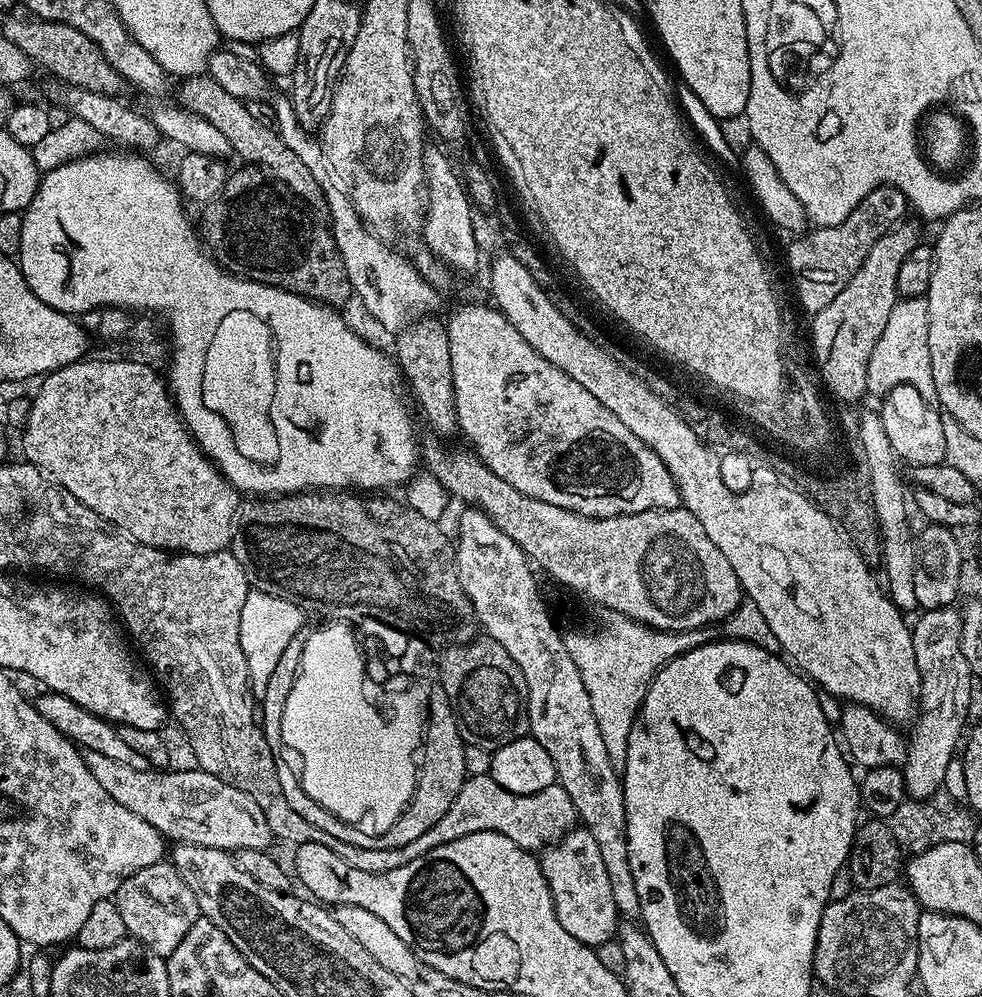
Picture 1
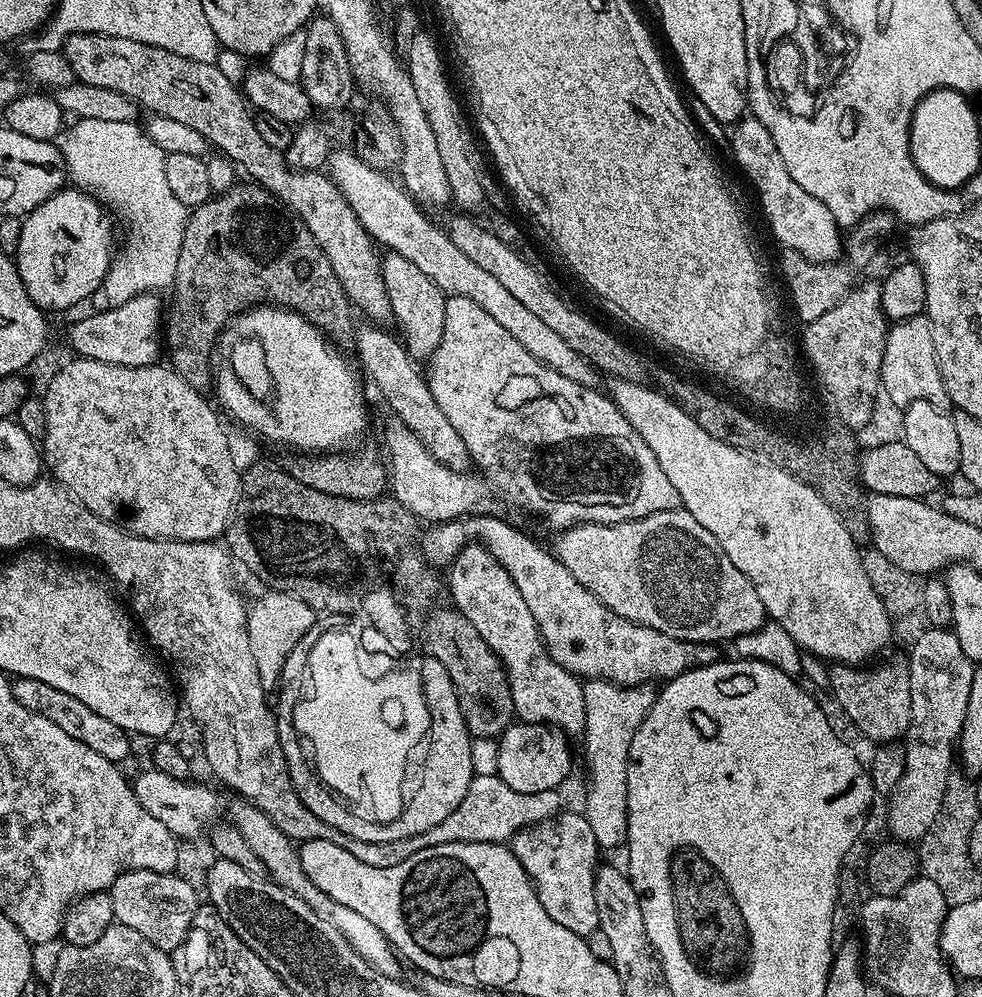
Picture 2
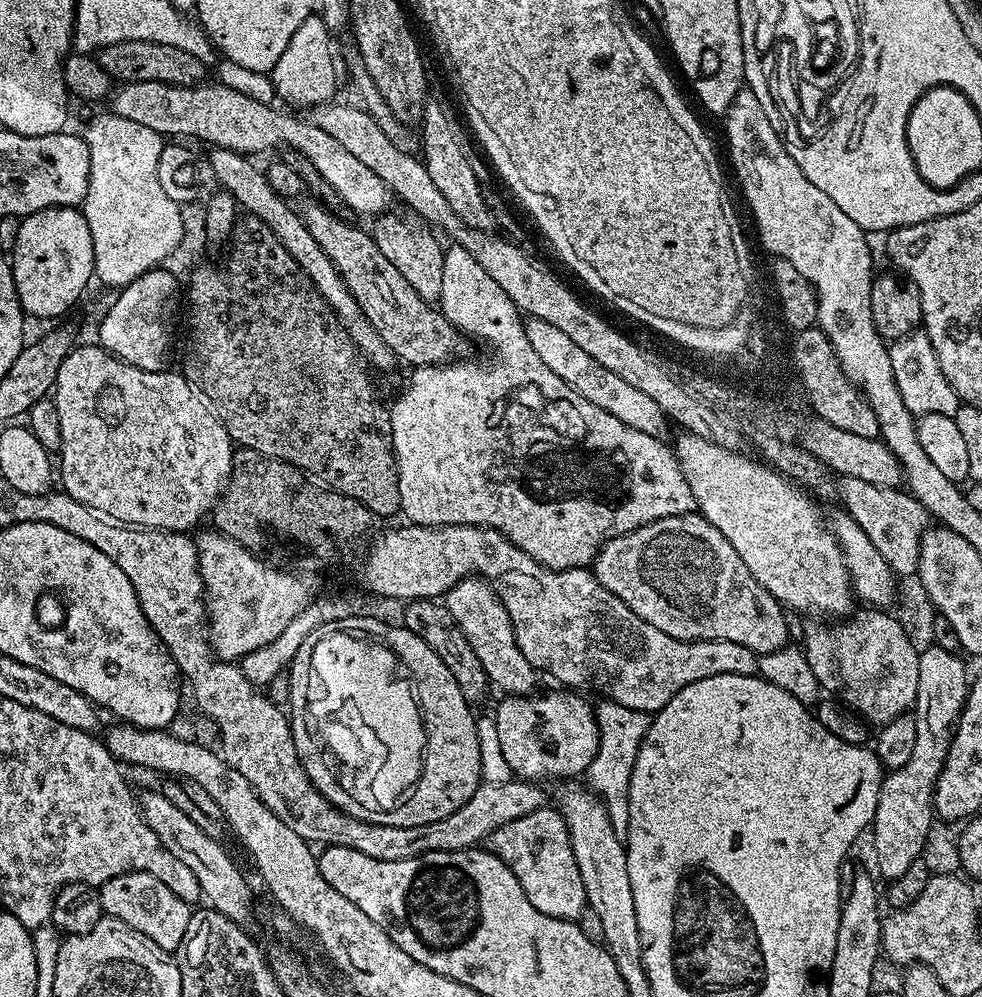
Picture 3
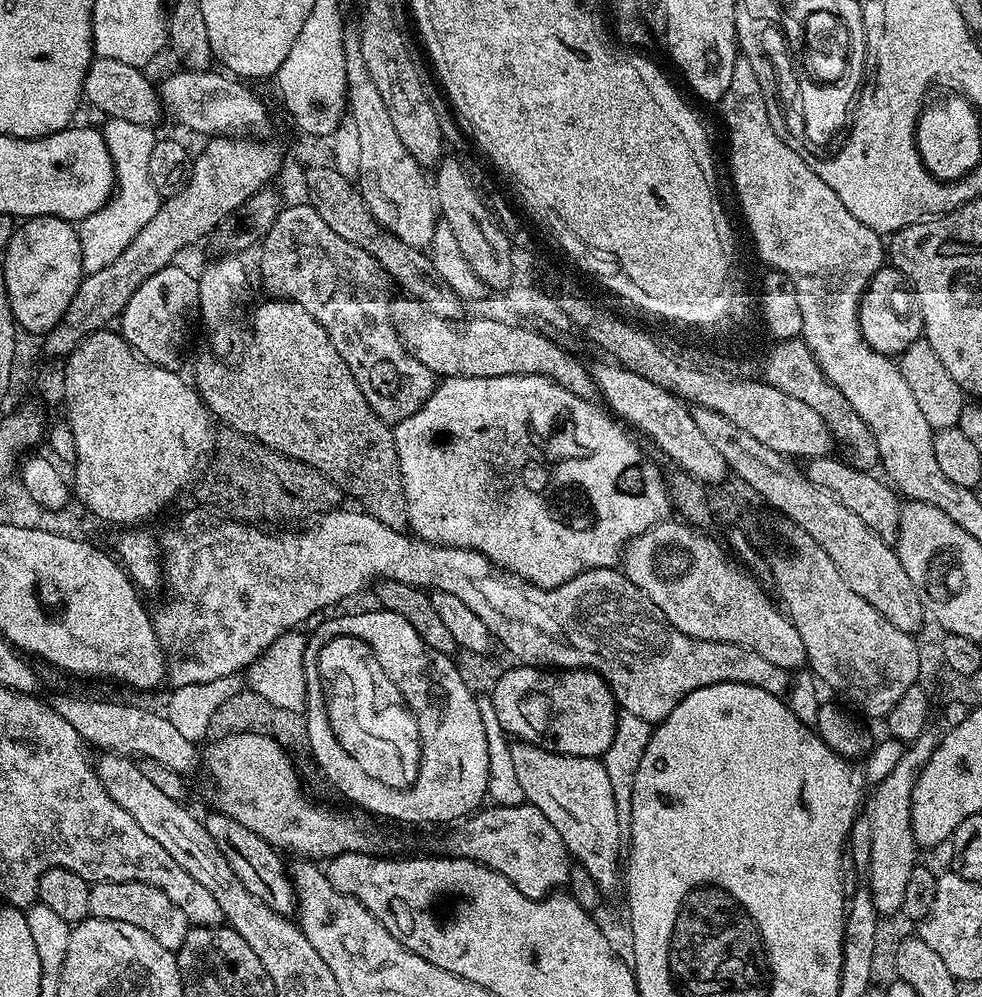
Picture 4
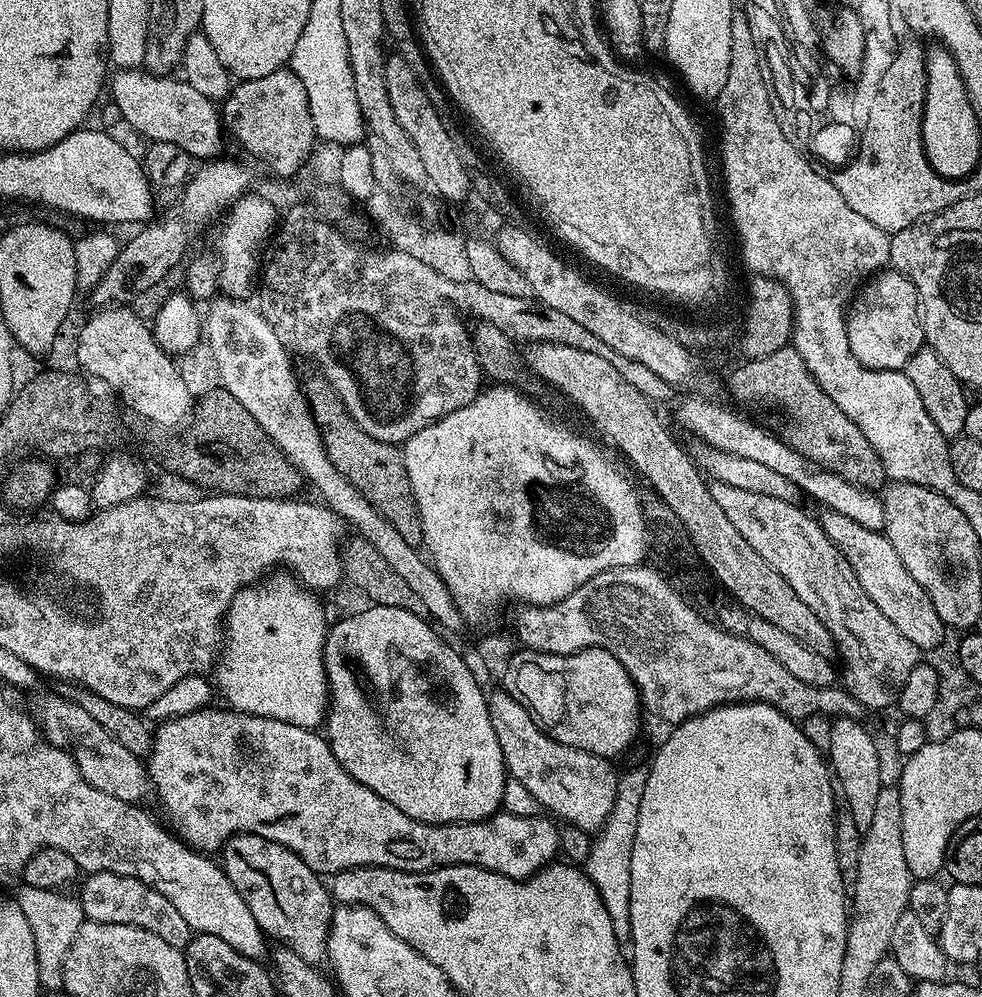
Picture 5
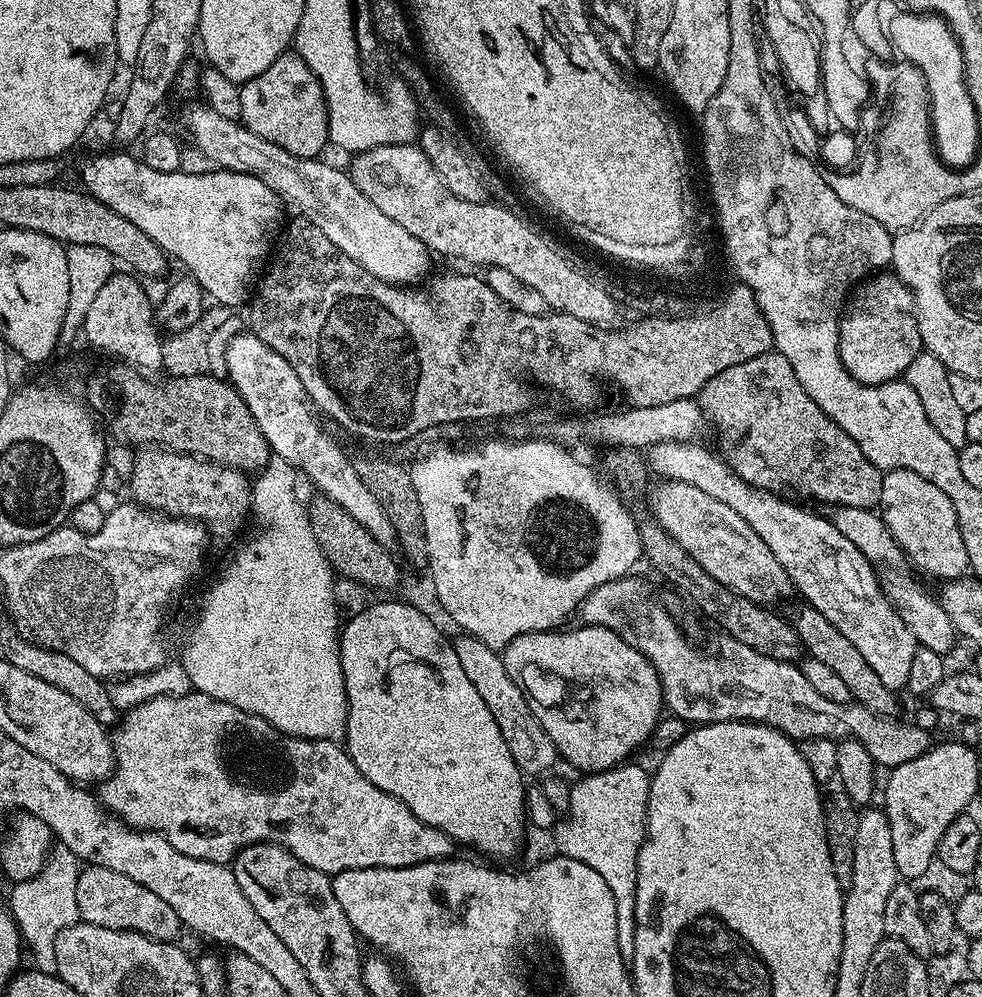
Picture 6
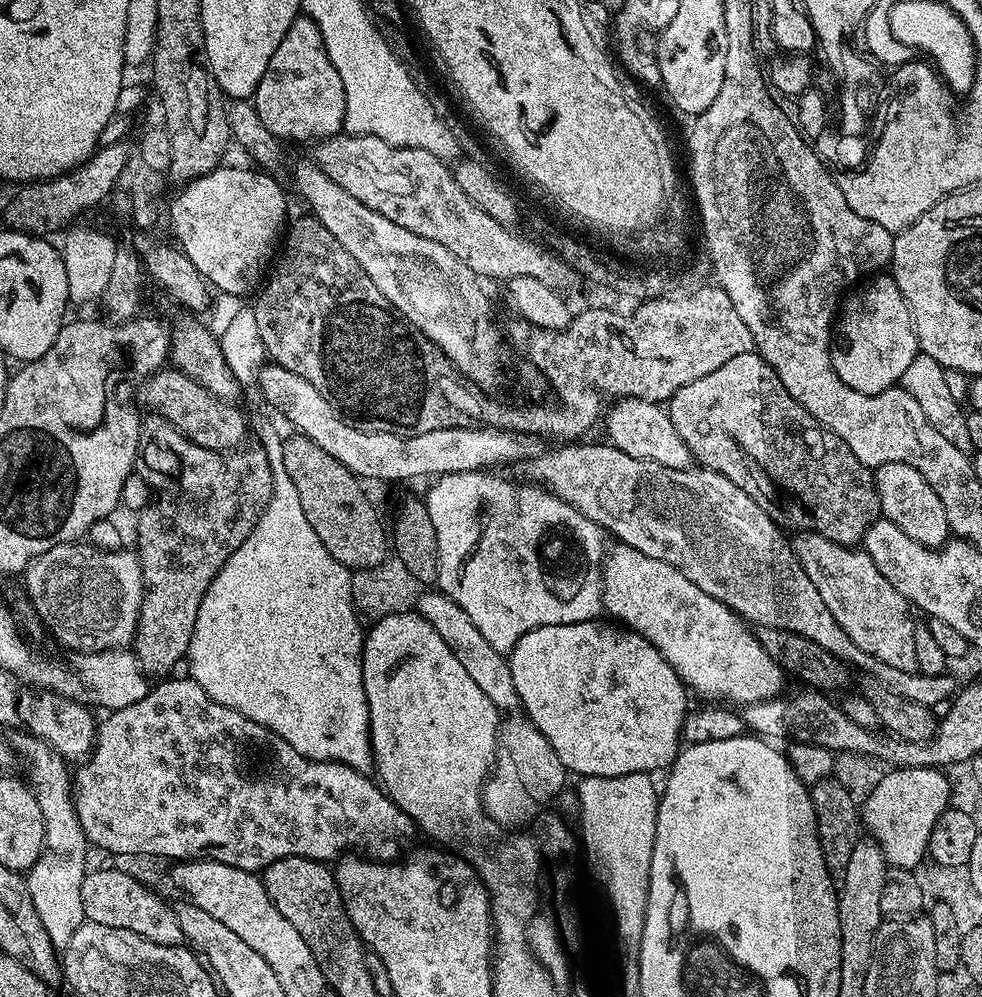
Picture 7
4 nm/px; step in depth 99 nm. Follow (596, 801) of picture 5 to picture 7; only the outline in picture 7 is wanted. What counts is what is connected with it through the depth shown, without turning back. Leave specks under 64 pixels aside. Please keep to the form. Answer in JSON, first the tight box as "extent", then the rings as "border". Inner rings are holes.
{"extent":[414,590,520,714],"border":[[[424,590],[416,596],[414,608],[420,613],[422,619],[430,622],[430,626],[434,626],[434,630],[438,630],[442,642],[446,642],[454,658],[462,662],[462,667],[466,670],[466,674],[470,674],[470,678],[474,678],[478,690],[482,690],[482,694],[486,694],[486,698],[490,698],[490,702],[494,702],[494,706],[501,713],[508,714],[520,708],[518,690],[514,690],[514,678],[510,674],[510,666],[505,653],[494,650],[494,646],[490,646],[490,642],[482,638],[478,626],[470,622],[466,610],[462,610],[458,602],[454,602],[445,592]]]}

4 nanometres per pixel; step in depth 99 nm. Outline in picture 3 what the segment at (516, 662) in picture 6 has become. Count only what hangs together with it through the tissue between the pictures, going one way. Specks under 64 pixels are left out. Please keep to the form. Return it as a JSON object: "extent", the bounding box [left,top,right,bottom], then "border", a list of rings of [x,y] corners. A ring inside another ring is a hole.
{"extent":[494,690,598,782],"border":[[[556,690],[560,692],[544,692],[541,696],[529,694],[526,696],[505,695],[500,705],[494,710],[497,722],[499,743],[502,746],[503,757],[509,763],[510,770],[517,777],[529,782],[543,781],[543,776],[580,776],[588,771],[590,762],[594,762],[594,754],[598,754],[598,722],[596,709],[583,700],[576,690]]]}

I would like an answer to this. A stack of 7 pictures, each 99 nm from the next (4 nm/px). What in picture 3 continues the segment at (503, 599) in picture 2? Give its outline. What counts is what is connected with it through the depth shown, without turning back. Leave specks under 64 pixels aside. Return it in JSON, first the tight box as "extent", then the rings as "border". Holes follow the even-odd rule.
{"extent":[442,574,537,696],"border":[[[473,574],[467,580],[458,582],[442,597],[444,609],[454,618],[454,622],[466,634],[466,642],[474,649],[474,654],[482,662],[487,679],[502,688],[502,692],[512,696],[526,696],[533,691],[536,684],[537,669],[518,650],[518,642],[514,638],[514,626],[510,622],[510,614],[502,606],[496,596],[496,590],[489,581]]]}

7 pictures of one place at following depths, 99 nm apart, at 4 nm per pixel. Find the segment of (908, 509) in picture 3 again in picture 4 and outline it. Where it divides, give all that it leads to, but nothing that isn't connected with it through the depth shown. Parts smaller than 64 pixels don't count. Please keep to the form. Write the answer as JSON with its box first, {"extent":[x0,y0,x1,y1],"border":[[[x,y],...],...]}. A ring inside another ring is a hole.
{"extent":[806,455,901,545],"border":[[[835,455],[814,456],[807,461],[806,471],[810,482],[815,482],[822,486],[822,490],[830,490],[846,510],[851,510],[853,514],[858,514],[878,538],[882,538],[887,544],[895,545],[896,535],[898,534],[898,518],[900,517],[901,497],[891,484],[885,482],[879,475],[871,471],[855,468],[853,464],[848,463],[847,459],[839,458],[835,460]]]}

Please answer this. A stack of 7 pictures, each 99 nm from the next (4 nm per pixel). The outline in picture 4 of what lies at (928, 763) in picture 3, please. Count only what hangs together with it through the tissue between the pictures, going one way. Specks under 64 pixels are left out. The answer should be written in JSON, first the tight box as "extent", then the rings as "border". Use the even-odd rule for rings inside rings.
{"extent":[866,730,937,918],"border":[[[925,730],[919,738],[911,741],[901,753],[894,770],[890,770],[886,778],[878,781],[873,787],[876,788],[873,792],[871,789],[870,799],[866,804],[866,815],[873,831],[866,887],[873,898],[876,911],[884,918],[900,912],[902,898],[906,894],[906,882],[910,882],[910,870],[918,866],[916,860],[918,845],[912,829],[914,782],[918,778],[920,769],[926,766],[930,754],[934,754],[937,743],[937,733],[932,733],[932,730]]]}

